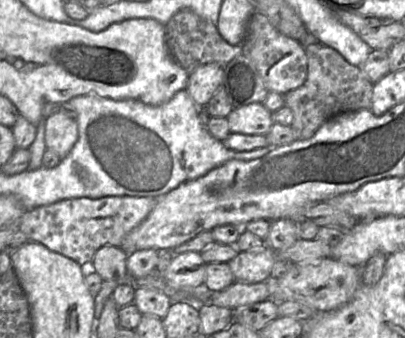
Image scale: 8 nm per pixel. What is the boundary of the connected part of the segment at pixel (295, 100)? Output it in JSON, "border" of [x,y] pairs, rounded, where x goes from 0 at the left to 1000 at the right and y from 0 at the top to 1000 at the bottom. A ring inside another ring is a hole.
{"border":[[[785,121],[751,136],[758,169],[758,231],[751,249],[701,281],[704,314],[716,320],[723,358],[716,370],[728,414],[753,414],[815,349],[859,328],[914,322],[921,249],[889,195],[857,183],[827,145]]]}

